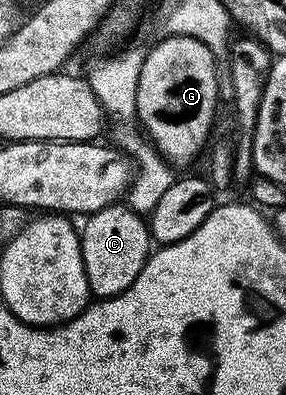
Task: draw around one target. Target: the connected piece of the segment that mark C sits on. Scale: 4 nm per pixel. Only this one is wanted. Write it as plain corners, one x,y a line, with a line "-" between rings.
113,204
87,215
83,222
84,230
82,226
79,236
89,291
97,299
113,298
126,292
126,288
138,280
138,272
142,272
154,246
147,221
127,204

